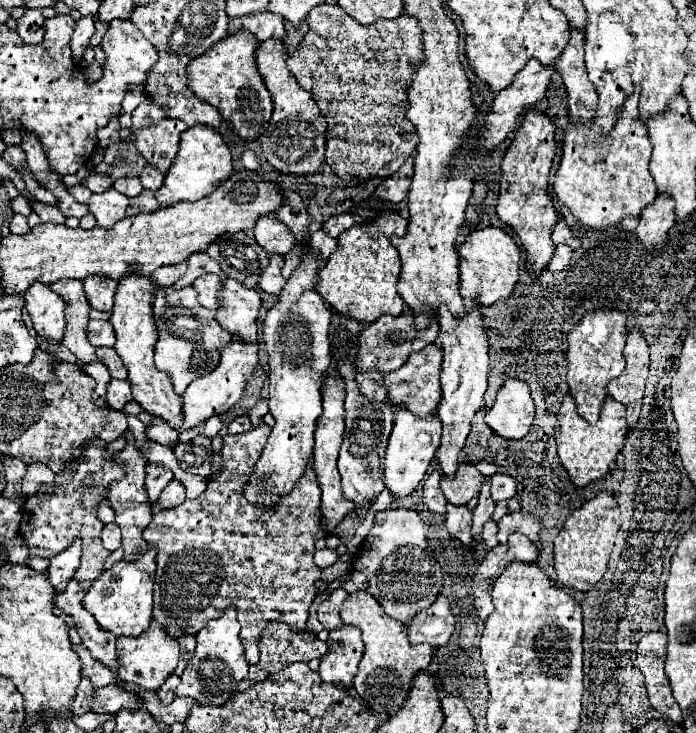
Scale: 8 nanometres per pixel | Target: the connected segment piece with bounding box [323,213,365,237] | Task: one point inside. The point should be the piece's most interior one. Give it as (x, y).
(337, 224)

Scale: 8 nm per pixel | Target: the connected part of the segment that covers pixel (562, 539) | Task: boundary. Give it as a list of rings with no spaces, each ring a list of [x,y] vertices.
[[[601,491],[591,501],[575,509],[555,537],[555,571],[557,583],[575,591],[591,591],[605,575],[615,537],[621,527],[621,513],[615,495]]]

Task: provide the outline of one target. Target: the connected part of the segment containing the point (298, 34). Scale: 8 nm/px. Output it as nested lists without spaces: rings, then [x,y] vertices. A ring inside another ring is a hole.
[[[289,21],[285,23],[285,29],[287,29],[287,37],[285,37],[285,49],[287,49],[287,53],[291,55],[295,49],[297,49],[297,45],[299,45],[299,41],[303,39],[303,35],[305,35],[305,31],[307,31],[307,25],[303,25],[301,29],[295,29],[293,25],[289,25]]]

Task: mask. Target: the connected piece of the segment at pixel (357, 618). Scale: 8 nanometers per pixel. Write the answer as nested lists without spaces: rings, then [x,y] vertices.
[[[351,593],[341,605],[341,621],[345,625],[359,627],[365,643],[365,653],[353,679],[353,689],[367,701],[375,715],[395,715],[409,695],[413,677],[419,671],[425,671],[431,663],[431,647],[425,643],[411,645],[405,625],[383,613],[381,605],[377,605],[377,601],[369,597],[369,593]]]

